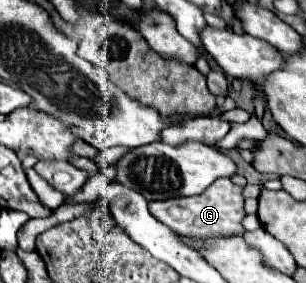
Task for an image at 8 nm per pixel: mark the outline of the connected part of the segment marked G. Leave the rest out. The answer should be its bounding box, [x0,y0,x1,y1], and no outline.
[148,177,244,237]

